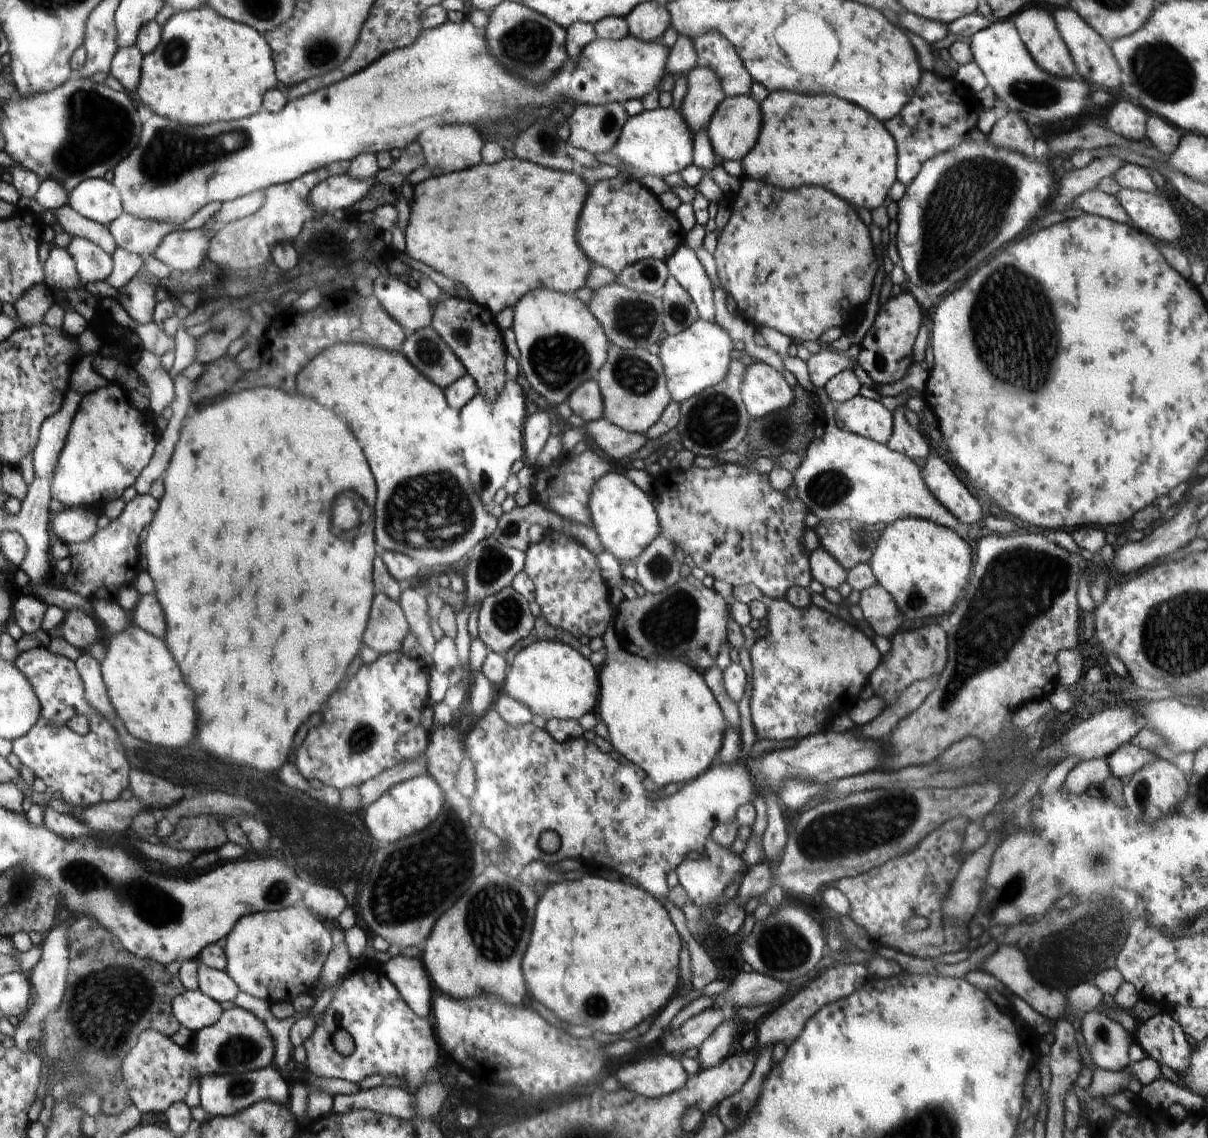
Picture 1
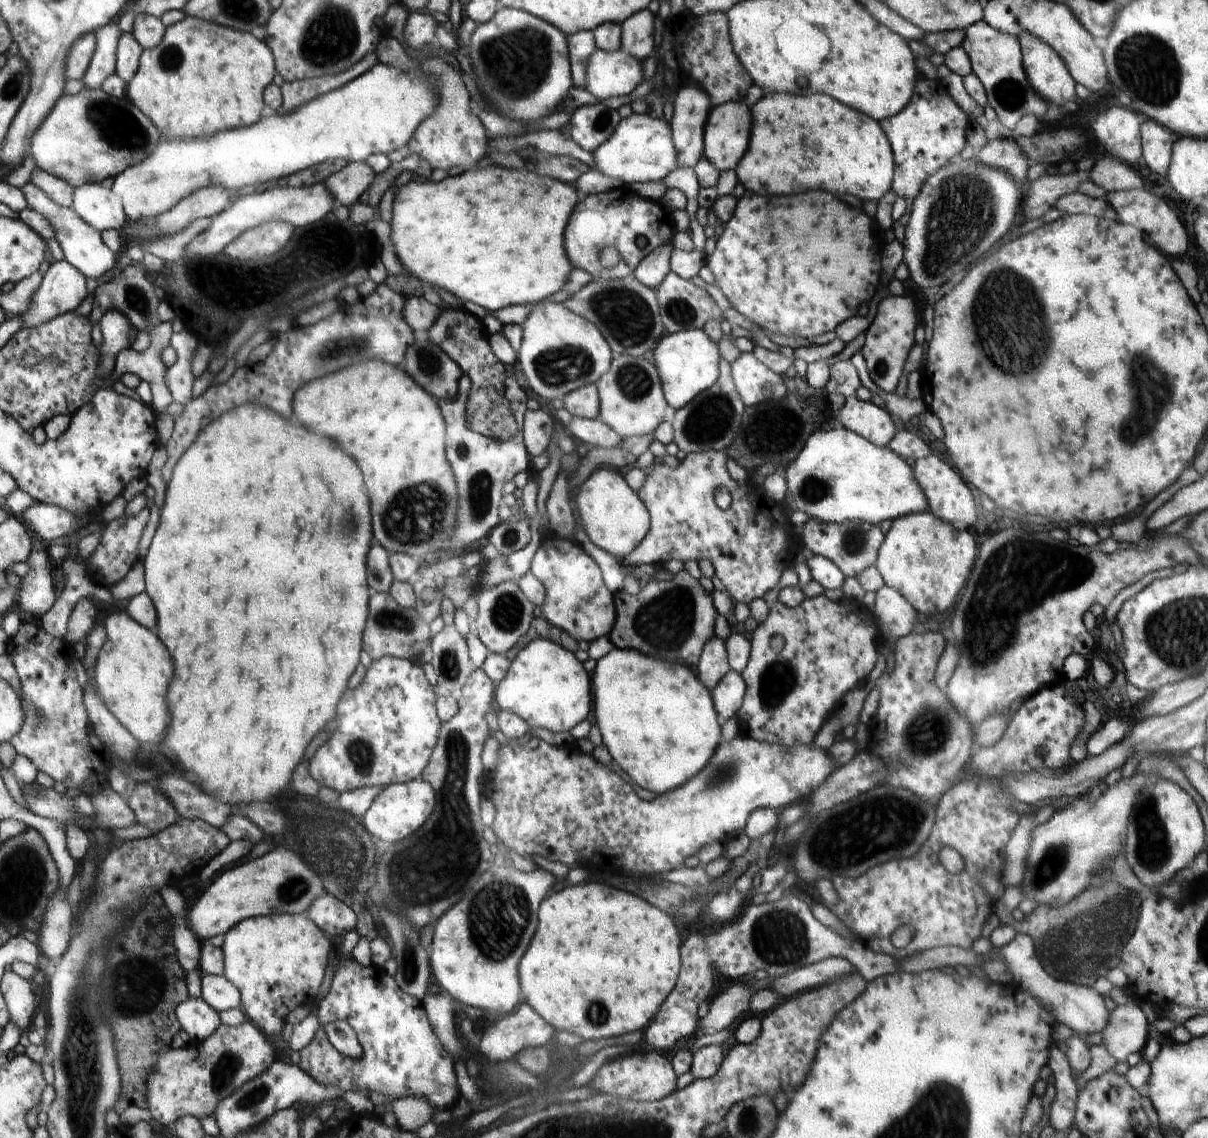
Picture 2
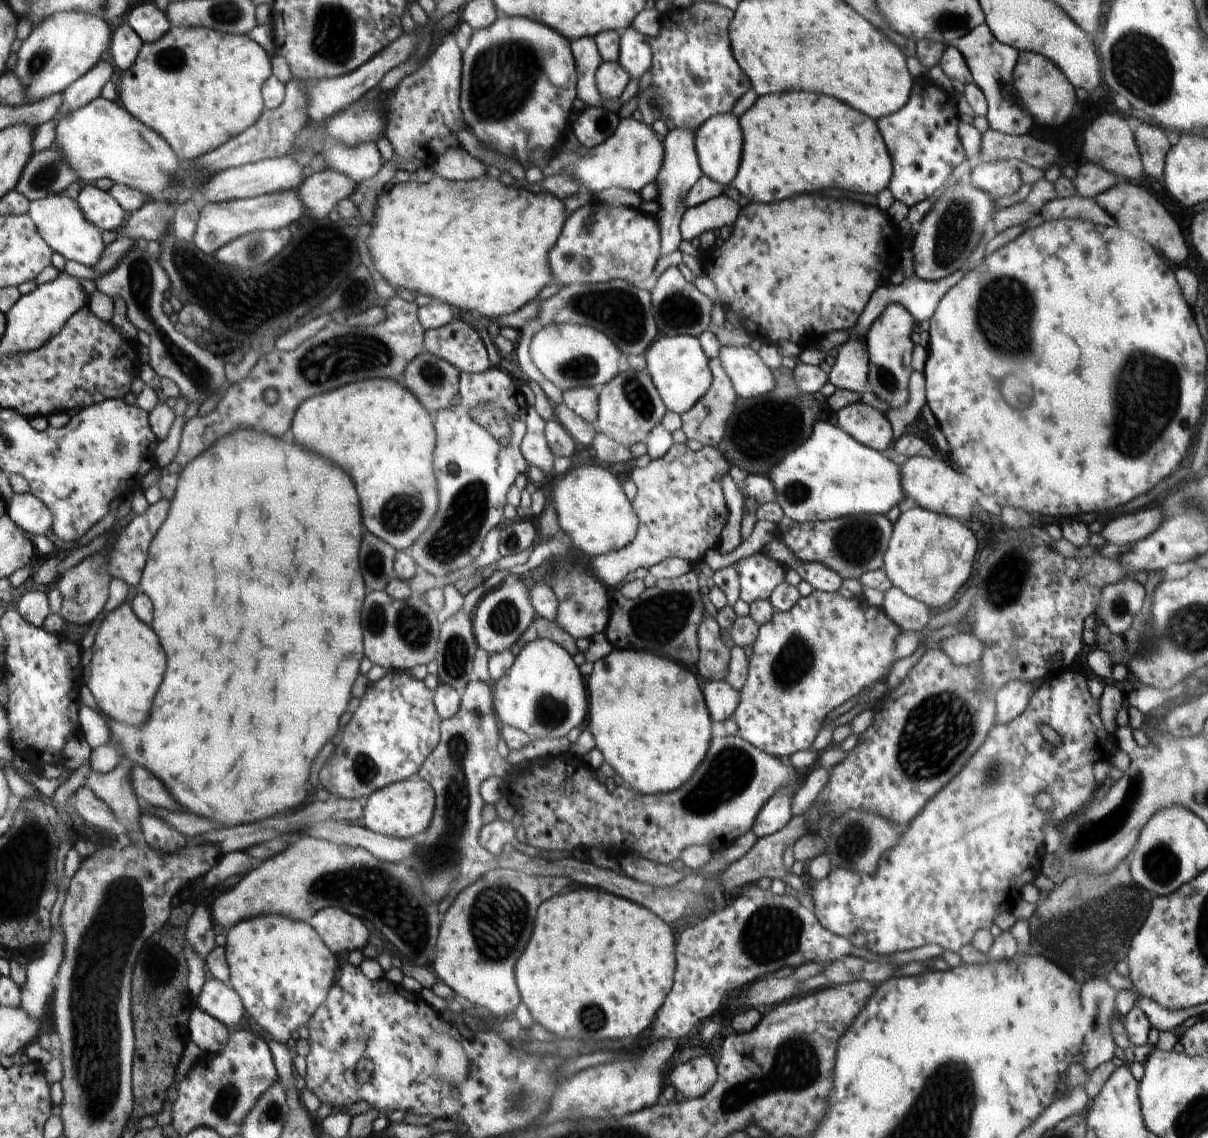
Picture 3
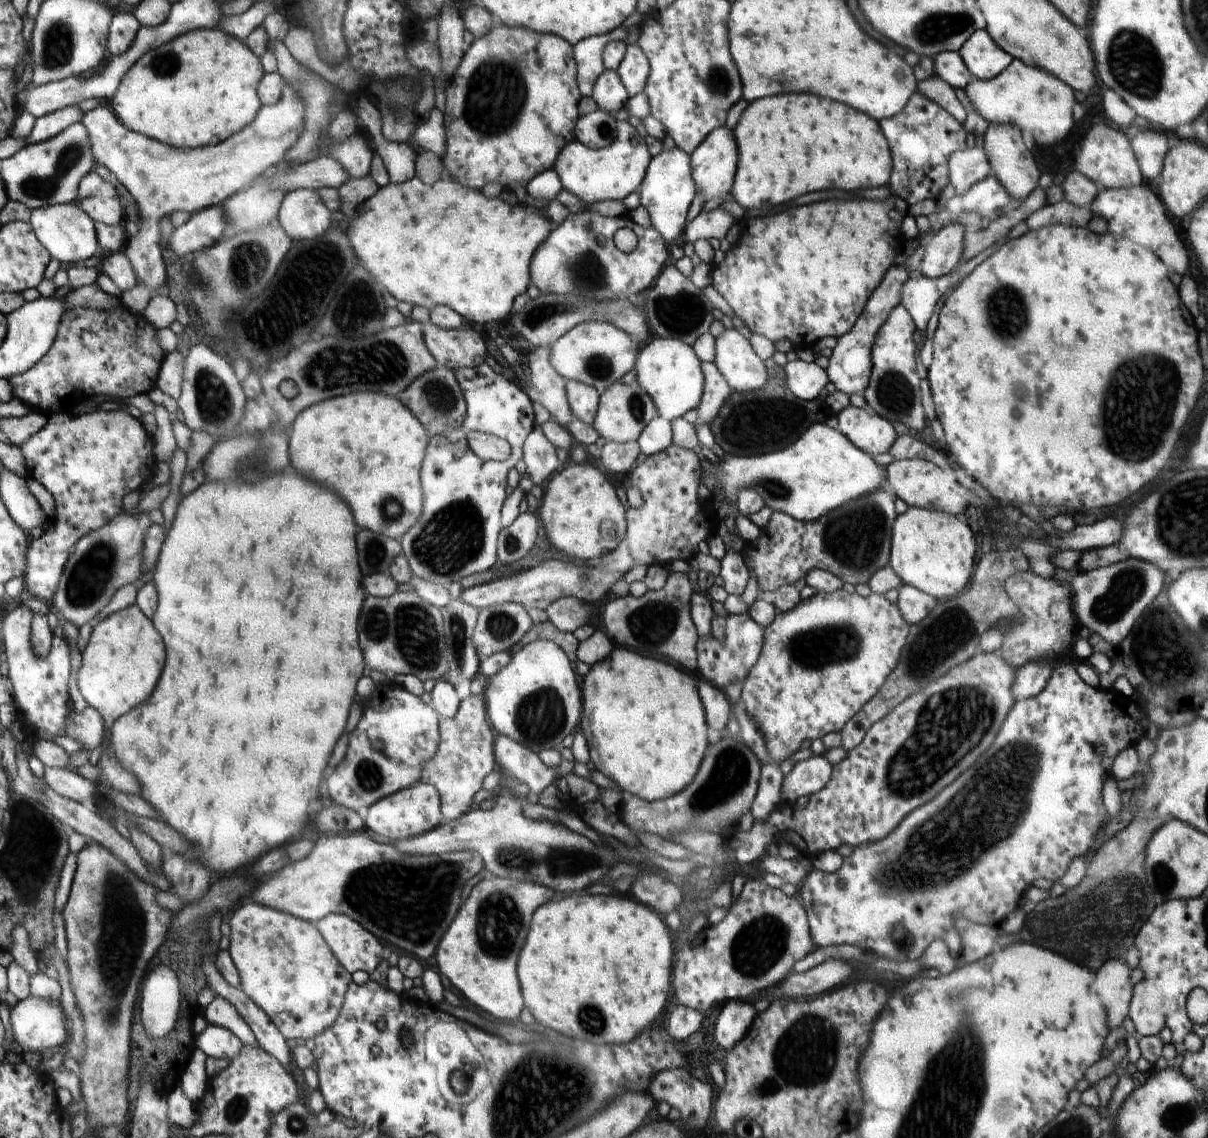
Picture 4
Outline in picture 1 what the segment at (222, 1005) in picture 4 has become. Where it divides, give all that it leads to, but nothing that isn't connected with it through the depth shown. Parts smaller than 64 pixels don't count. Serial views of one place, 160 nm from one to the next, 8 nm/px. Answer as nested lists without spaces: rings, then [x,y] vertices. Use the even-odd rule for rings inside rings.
[[[201,962],[199,968],[199,977],[201,990],[204,991],[205,995],[215,999],[216,1002],[233,1001],[240,991],[237,984],[225,970],[221,971],[207,967],[203,962]]]

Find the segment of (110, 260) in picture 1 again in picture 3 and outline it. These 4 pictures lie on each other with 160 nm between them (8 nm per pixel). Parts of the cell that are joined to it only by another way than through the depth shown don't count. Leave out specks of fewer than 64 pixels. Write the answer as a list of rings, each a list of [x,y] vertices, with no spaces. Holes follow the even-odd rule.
[[[62,194],[31,201],[30,215],[53,251],[59,252],[68,260],[75,260],[90,267],[100,262],[106,250],[103,230],[87,217],[77,199]]]

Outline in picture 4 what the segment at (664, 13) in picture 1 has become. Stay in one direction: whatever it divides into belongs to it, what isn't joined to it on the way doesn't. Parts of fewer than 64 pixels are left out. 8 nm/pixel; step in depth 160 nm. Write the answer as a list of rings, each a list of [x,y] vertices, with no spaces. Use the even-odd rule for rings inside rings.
[[[637,44],[628,45],[623,62],[616,71],[623,85],[627,87],[628,94],[636,96],[644,90],[644,86],[647,86],[646,80],[648,74],[651,74],[651,63]]]

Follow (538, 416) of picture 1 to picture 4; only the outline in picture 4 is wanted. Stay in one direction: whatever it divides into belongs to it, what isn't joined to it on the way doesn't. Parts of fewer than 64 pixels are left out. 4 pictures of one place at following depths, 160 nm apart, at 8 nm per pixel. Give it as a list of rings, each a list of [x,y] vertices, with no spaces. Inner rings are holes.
[[[538,424],[524,441],[523,459],[527,466],[525,476],[532,478],[535,485],[548,480],[562,463],[556,457],[555,446],[544,436]]]

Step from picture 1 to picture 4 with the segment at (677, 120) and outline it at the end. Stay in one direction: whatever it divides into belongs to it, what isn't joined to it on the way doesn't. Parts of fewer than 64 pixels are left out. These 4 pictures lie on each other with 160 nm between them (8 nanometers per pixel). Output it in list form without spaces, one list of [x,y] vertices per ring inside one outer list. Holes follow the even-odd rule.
[[[628,120],[619,122],[619,137],[603,149],[592,149],[584,146],[580,141],[571,142],[560,152],[555,171],[558,173],[563,189],[570,194],[583,200],[583,203],[590,207],[600,201],[622,201],[631,192],[638,192],[639,186],[643,184],[644,177],[647,174],[648,165],[653,159],[648,152],[644,137],[628,123]]]

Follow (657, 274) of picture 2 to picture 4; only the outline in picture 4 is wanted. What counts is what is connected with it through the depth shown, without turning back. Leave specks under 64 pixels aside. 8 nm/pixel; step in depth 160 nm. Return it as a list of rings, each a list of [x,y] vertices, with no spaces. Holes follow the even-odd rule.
[[[676,147],[672,151],[662,151],[648,165],[647,174],[637,193],[640,196],[640,204],[650,215],[652,227],[668,242],[680,243],[687,223],[687,214],[690,212],[690,203],[697,193],[691,158]]]

